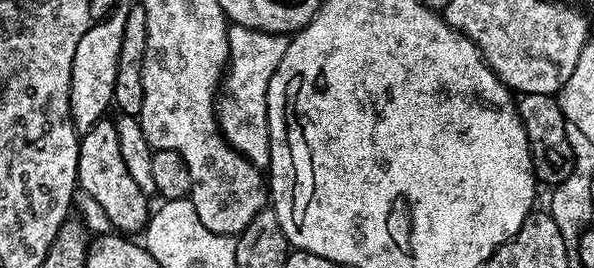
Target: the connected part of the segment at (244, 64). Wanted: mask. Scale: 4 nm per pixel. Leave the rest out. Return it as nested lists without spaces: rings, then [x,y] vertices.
[[[231,24],[228,28],[228,51],[230,59],[226,63],[226,71],[222,78],[220,92],[216,98],[216,120],[222,136],[241,157],[247,157],[257,169],[266,171],[270,167],[270,128],[268,127],[268,83],[272,83],[272,75],[276,75],[276,67],[280,67],[280,59],[284,59],[284,51],[288,51],[289,40],[281,33],[265,33],[252,27]]]

